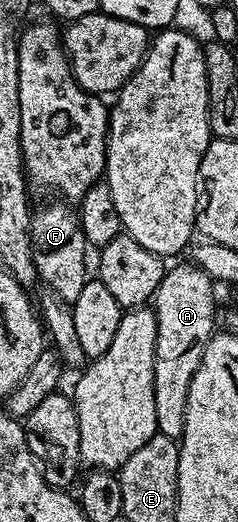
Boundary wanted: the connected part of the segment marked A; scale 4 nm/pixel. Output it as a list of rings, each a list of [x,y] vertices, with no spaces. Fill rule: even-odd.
[[[193,263],[171,264],[160,287],[156,287],[152,308],[156,315],[156,355],[154,356],[154,398],[158,432],[175,439],[184,431],[184,415],[188,411],[188,387],[192,375],[204,359],[204,351],[216,332],[214,326],[214,289],[216,282]]]

